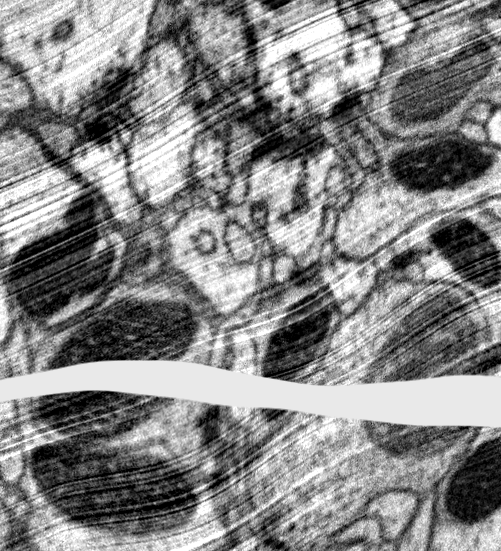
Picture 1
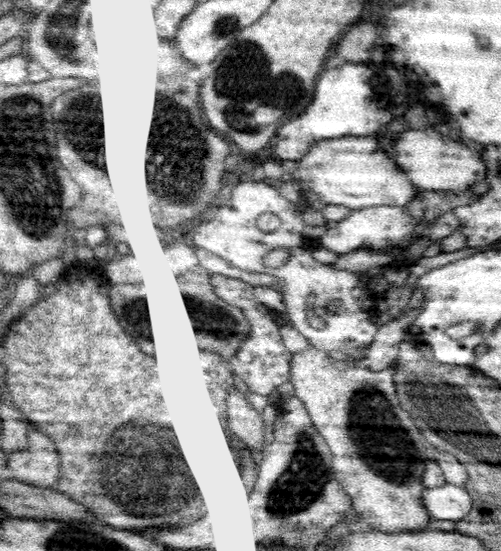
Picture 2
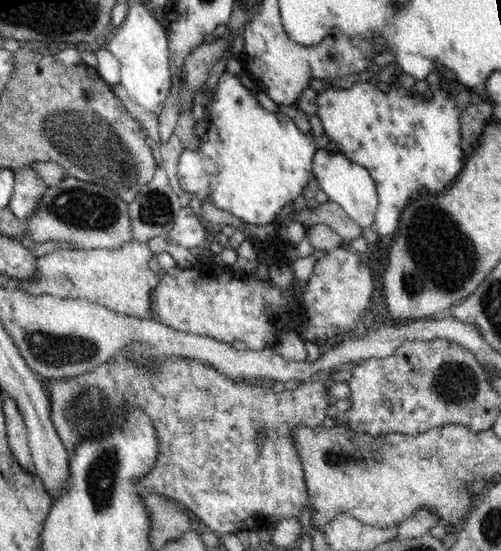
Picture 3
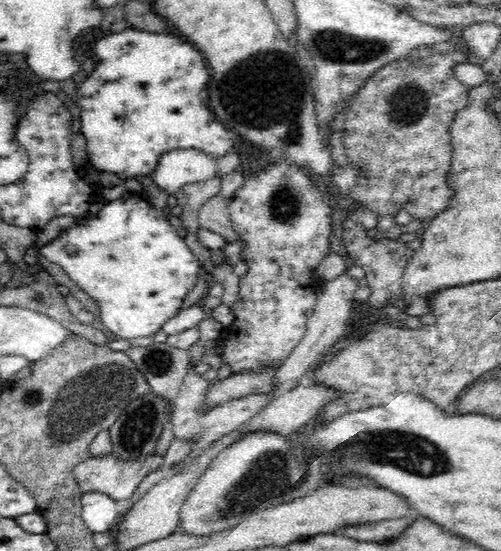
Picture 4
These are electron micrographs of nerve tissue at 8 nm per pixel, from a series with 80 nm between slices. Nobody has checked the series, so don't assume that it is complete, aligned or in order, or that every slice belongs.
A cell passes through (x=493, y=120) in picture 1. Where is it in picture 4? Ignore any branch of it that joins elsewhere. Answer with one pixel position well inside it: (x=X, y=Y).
(x=101, y=514)

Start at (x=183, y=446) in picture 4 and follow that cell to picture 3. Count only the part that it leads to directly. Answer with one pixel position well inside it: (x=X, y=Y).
(x=28, y=189)

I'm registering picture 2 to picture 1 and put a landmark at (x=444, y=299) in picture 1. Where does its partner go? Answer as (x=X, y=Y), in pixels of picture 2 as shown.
(x=248, y=469)

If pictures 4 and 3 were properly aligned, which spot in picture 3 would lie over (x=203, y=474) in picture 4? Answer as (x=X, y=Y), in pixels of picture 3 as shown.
(x=51, y=290)

